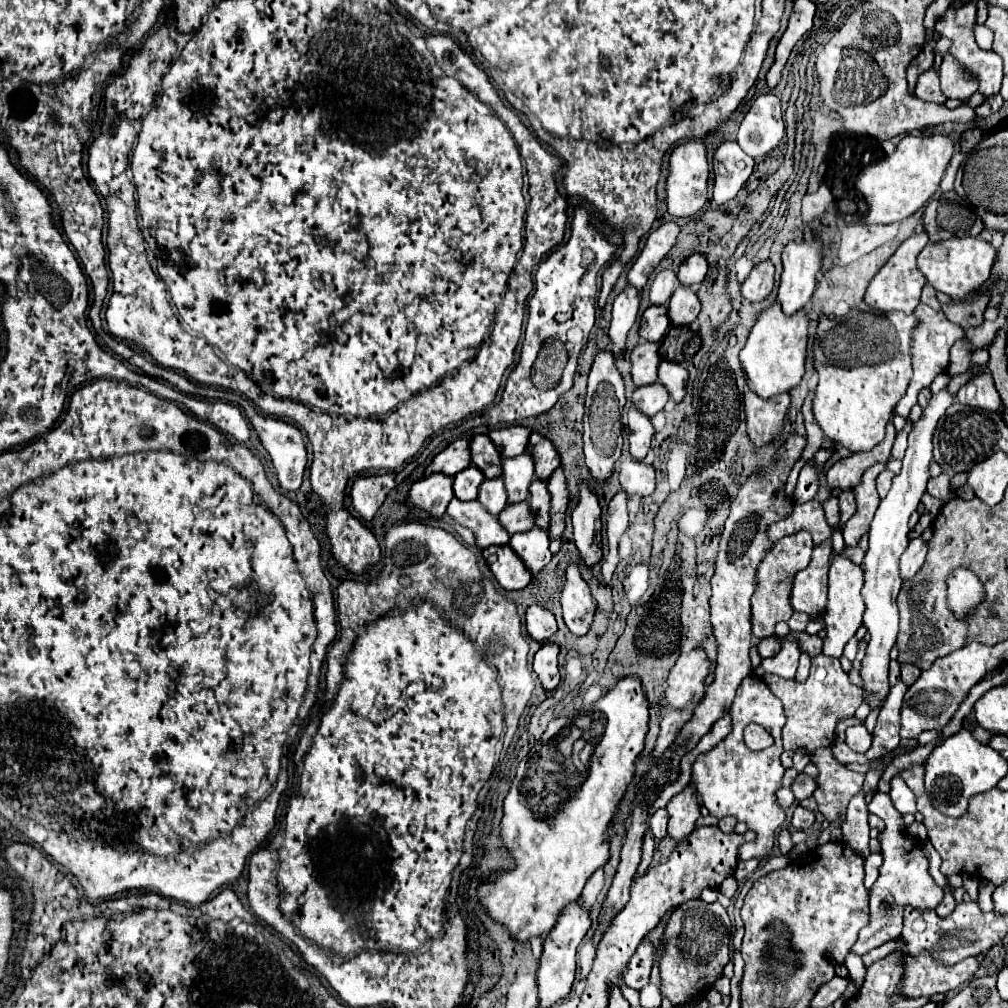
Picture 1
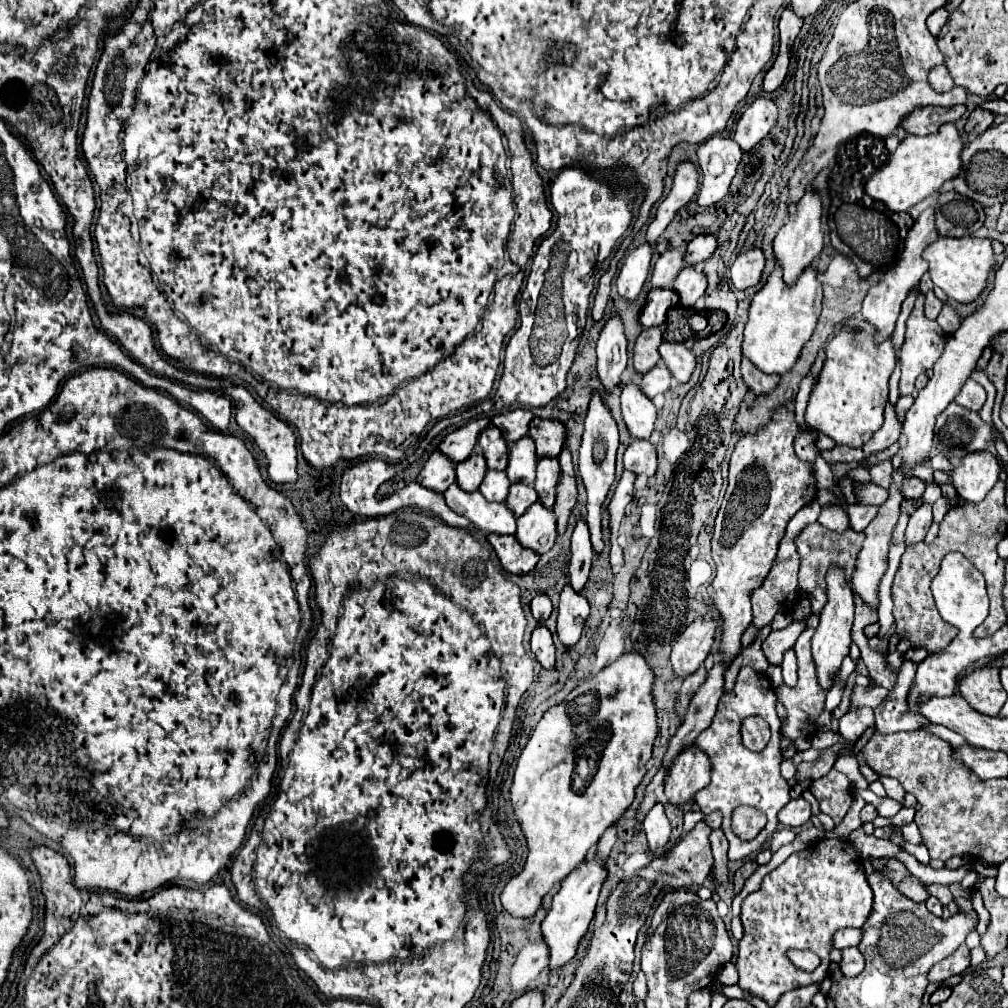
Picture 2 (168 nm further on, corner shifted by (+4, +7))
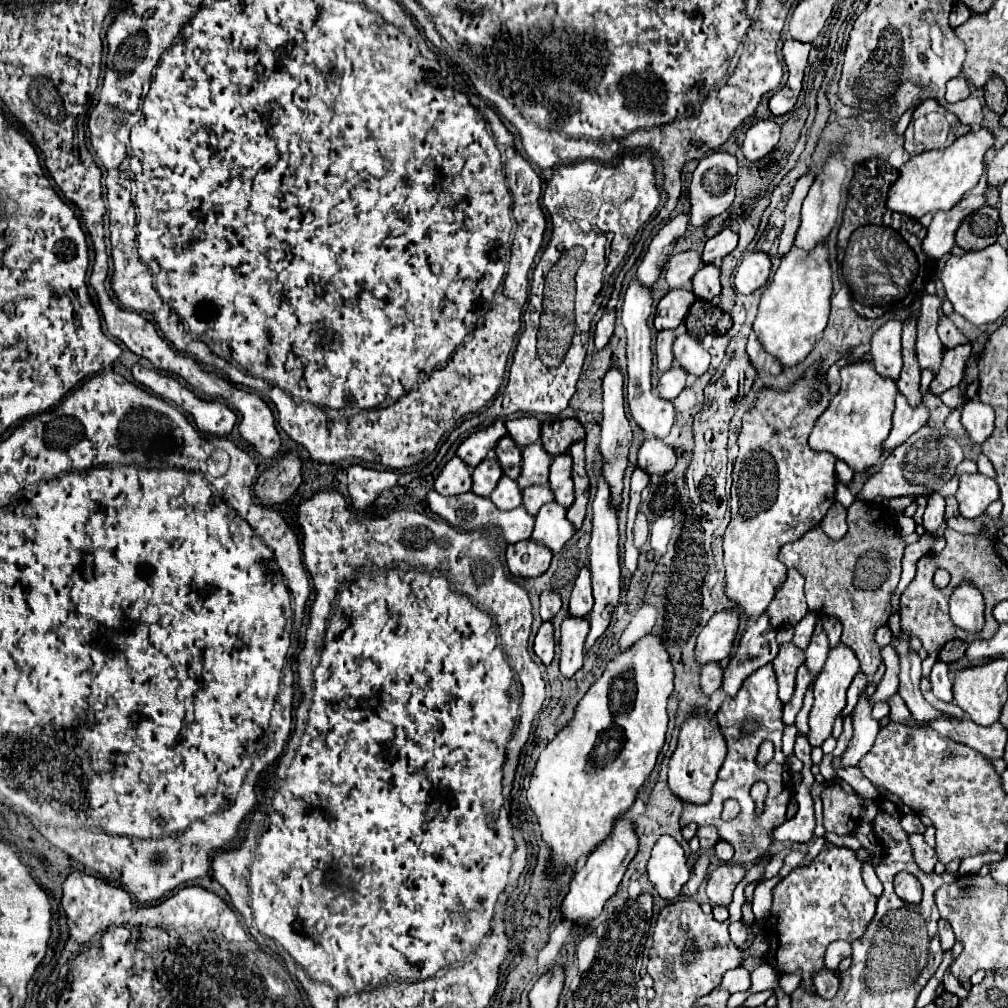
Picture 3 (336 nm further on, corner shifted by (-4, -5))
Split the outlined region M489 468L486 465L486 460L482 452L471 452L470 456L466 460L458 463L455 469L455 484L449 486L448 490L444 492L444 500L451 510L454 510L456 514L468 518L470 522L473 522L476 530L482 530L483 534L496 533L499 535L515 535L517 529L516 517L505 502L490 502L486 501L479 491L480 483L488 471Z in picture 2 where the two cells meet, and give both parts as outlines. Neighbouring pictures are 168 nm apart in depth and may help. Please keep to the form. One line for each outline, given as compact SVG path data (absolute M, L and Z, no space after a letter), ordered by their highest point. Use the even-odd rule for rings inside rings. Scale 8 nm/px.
M471 452L466 460L458 463L455 469L455 483L465 492L479 490L480 483L488 471L482 452Z
M458 483L449 486L443 496L448 507L473 522L478 532L482 530L482 535L515 535L516 517L505 502L486 501L479 490L465 492Z

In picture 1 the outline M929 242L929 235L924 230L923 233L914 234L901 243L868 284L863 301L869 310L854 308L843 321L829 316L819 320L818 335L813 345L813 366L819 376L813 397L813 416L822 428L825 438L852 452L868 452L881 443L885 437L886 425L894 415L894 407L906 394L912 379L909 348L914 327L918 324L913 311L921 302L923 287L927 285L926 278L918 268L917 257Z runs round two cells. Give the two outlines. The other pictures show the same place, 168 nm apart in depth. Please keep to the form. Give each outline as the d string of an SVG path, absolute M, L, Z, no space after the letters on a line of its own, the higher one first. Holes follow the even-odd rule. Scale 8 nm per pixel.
M925 230L923 233L912 235L904 243L901 243L894 255L877 271L876 276L870 280L863 297L864 303L871 311L877 314L890 314L891 312L913 314L913 311L921 302L923 287L927 285L926 278L918 268L917 257L929 242L930 238Z
M858 308L851 310L843 321L829 316L819 320L813 345L813 366L819 376L813 416L825 438L852 452L868 452L881 443L894 407L906 394L913 376L909 348L917 324L913 314L877 314Z

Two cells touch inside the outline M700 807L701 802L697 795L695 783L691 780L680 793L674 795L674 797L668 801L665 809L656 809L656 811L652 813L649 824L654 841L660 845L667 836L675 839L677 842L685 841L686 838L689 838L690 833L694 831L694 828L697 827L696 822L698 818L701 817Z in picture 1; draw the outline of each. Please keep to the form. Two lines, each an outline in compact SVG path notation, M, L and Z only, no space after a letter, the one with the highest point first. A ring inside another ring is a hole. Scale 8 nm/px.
M691 780L666 805L665 809L669 815L667 836L677 842L685 841L686 838L689 838L690 833L697 827L698 818L701 817L700 807L700 798L697 795L695 783Z
M656 809L650 817L650 831L652 837L657 844L662 844L664 838L667 837L667 826L668 826L669 815L666 809Z

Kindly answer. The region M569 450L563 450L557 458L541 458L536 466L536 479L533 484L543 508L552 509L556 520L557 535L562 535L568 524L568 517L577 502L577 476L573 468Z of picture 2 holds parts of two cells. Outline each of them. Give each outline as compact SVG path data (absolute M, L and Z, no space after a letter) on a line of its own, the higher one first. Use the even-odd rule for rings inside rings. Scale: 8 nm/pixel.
M563 447L557 460L560 466L560 479L556 486L556 500L552 512L555 515L556 530L559 536L566 530L568 517L577 502L577 476L569 450Z
M557 458L539 459L533 488L535 488L543 508L553 508L556 500L558 479L560 479L560 466Z

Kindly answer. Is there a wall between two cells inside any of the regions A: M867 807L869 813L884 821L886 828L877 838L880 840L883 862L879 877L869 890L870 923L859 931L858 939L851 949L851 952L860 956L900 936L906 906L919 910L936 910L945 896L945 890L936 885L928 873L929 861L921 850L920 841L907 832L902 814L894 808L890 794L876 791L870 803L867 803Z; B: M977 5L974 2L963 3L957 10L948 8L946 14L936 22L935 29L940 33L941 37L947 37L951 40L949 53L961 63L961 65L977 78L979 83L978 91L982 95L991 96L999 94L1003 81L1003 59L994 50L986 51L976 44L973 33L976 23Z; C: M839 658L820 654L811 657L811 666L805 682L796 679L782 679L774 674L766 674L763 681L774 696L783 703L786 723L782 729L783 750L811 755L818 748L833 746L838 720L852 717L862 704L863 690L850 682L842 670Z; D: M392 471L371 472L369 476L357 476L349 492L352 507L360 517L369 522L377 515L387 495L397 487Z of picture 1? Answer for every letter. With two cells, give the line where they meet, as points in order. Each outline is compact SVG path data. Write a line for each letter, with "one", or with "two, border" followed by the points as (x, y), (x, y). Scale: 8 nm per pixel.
A: one
B: one
C: one
D: one

